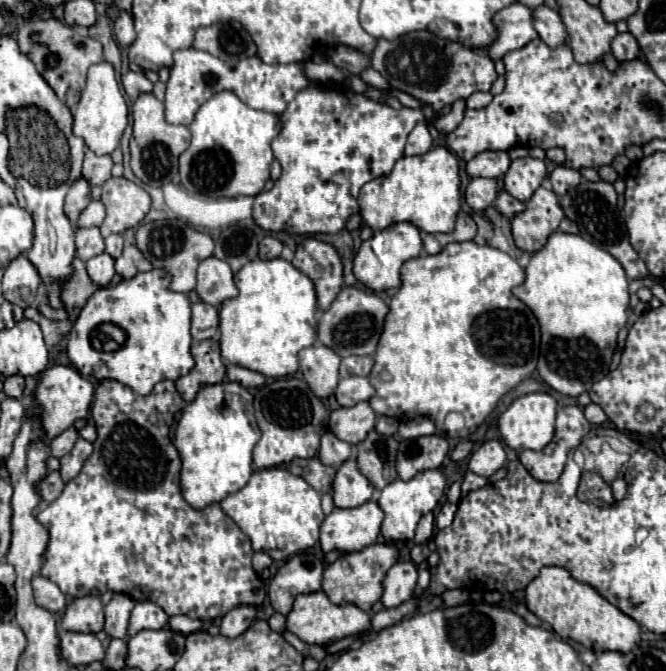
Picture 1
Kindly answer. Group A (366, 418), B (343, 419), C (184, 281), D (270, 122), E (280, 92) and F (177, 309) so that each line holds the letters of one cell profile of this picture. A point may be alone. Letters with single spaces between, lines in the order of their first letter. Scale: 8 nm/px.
A B
C
D
E
F

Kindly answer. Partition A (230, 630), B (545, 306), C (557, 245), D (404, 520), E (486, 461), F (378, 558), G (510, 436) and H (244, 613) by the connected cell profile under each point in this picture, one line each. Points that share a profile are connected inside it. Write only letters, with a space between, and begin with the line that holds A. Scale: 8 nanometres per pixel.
A H
B C
D
E
F
G

